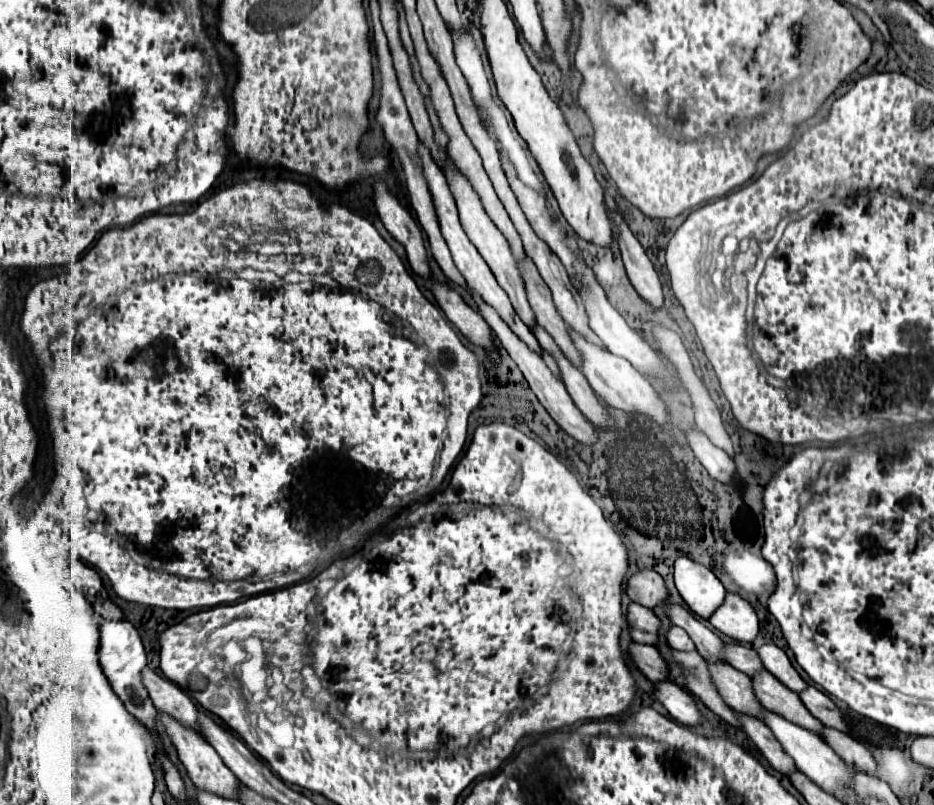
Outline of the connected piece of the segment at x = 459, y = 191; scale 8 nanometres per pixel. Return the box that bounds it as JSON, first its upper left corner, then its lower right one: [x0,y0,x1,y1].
[446,159,538,331]

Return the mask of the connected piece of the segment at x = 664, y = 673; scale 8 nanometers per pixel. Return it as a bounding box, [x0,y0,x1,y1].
[630,643,670,683]

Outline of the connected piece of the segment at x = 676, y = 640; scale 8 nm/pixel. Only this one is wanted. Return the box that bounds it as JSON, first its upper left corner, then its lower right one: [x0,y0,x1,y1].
[666,627,696,651]

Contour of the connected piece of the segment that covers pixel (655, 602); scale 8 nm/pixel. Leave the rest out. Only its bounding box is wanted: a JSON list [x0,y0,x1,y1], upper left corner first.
[628,569,668,609]

